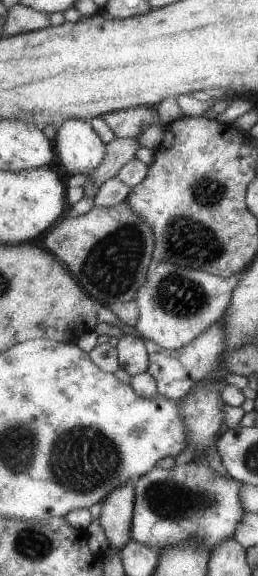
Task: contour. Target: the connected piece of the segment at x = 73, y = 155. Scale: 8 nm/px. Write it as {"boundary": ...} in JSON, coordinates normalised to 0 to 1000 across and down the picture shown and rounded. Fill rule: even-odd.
{"boundary":[[[271,207],[240,214],[209,240],[233,283],[271,309],[364,299],[411,274],[415,250],[372,233],[372,222],[326,207]]]}

